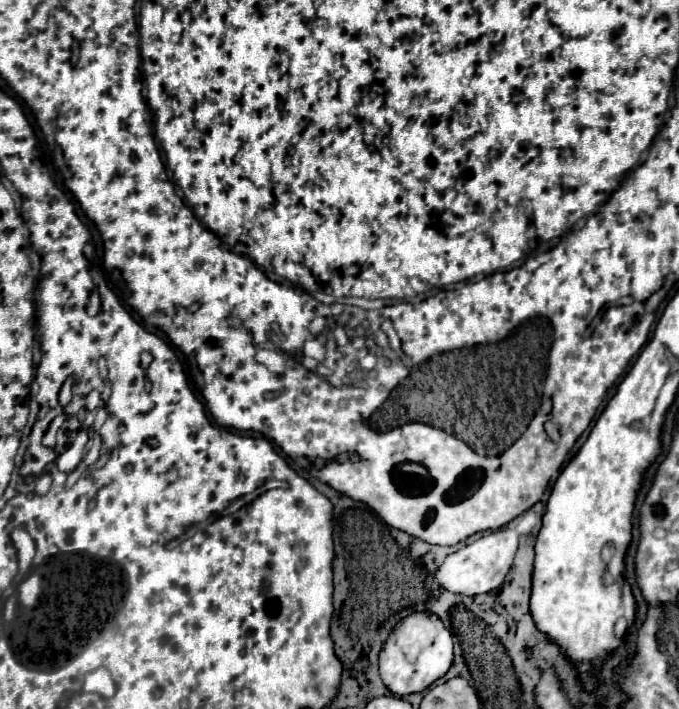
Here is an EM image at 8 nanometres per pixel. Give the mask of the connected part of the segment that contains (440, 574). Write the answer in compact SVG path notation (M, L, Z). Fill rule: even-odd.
M497 529L491 533L485 533L471 545L465 545L459 551L447 555L443 565L435 571L435 579L437 579L439 587L443 587L451 593L467 595L467 597L495 591L501 587L507 571L513 565L513 557L517 553L517 543L519 543L519 535L513 529Z

